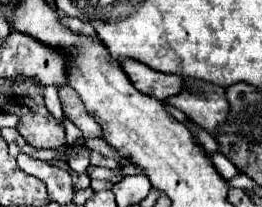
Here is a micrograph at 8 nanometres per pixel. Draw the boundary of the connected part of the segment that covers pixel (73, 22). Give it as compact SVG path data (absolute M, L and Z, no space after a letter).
M64 16L62 18L62 22L72 30L72 32L78 32L78 34L88 34L88 36L96 36L96 30L94 28L90 28L90 24L86 24L84 20L80 20L80 18L68 18L68 16Z

